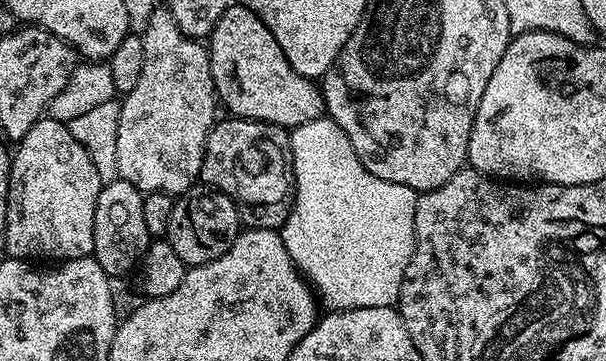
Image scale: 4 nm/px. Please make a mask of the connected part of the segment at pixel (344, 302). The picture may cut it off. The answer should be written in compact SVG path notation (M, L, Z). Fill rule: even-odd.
M322 116L292 127L289 151L293 157L291 205L279 233L289 258L329 310L393 306L401 295L403 276L413 255L413 229L418 191L371 176L355 156L351 140L333 119Z

